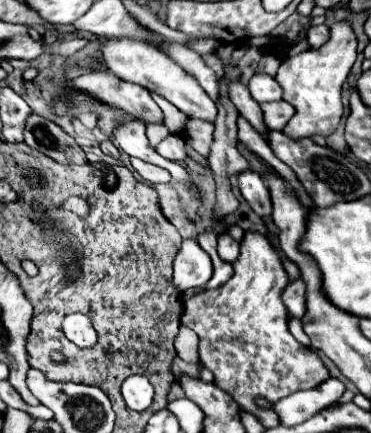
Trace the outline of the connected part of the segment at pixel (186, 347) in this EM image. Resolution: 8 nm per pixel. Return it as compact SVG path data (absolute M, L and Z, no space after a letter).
M182 325L174 347L176 347L176 353L180 353L182 359L198 363L198 337L196 337L196 333L192 329Z

